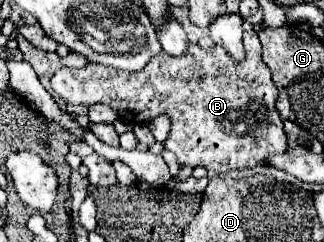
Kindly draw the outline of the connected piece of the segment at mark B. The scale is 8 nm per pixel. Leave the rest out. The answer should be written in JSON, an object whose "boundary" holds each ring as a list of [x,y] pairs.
{"boundary":[[[190,43],[187,55],[174,57],[166,51],[160,51],[140,73],[118,71],[114,67],[102,67],[94,63],[88,63],[82,69],[62,67],[50,79],[50,87],[70,105],[104,103],[118,113],[118,119],[130,123],[148,123],[158,115],[168,115],[172,127],[166,139],[166,149],[176,153],[178,159],[188,167],[202,165],[210,173],[226,173],[234,169],[262,165],[262,159],[266,159],[266,155],[286,153],[286,135],[282,129],[282,119],[274,107],[278,89],[272,81],[270,69],[260,57],[260,47],[244,49],[246,59],[242,63],[236,63],[222,47],[202,49],[198,43]]]}

